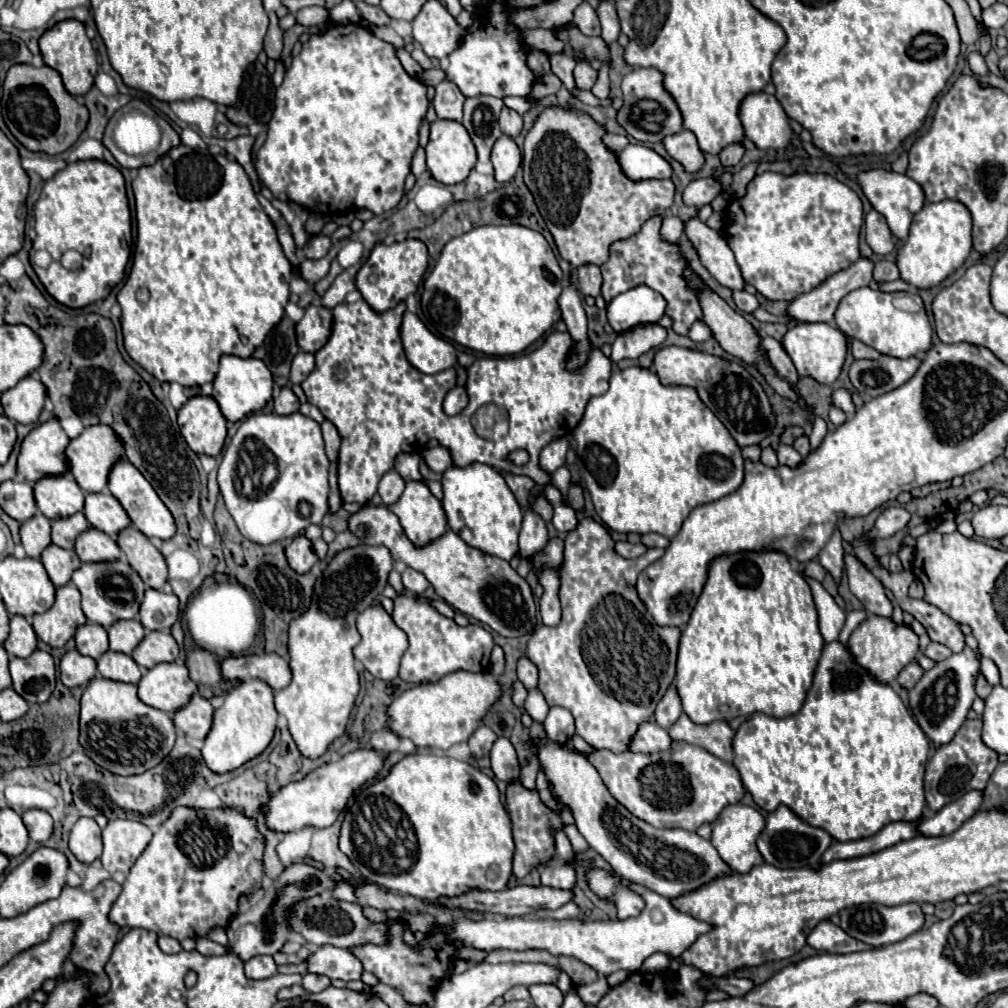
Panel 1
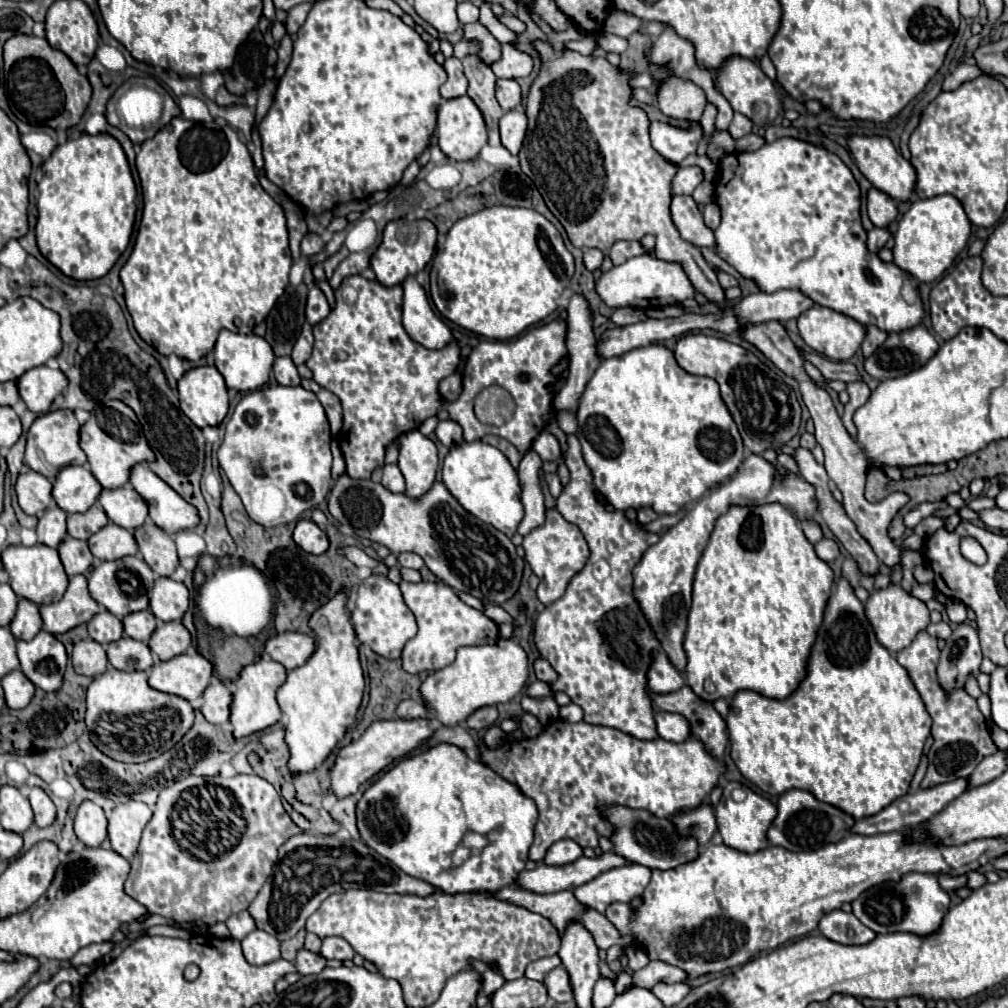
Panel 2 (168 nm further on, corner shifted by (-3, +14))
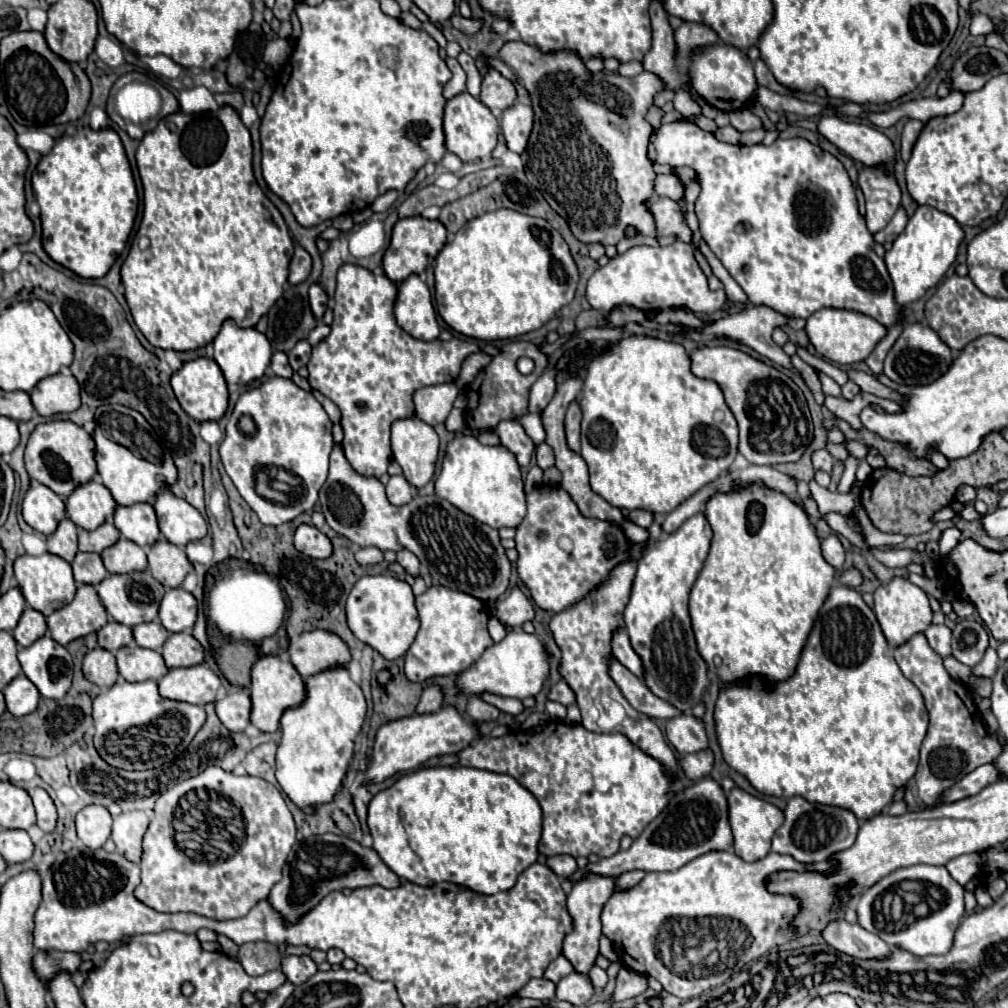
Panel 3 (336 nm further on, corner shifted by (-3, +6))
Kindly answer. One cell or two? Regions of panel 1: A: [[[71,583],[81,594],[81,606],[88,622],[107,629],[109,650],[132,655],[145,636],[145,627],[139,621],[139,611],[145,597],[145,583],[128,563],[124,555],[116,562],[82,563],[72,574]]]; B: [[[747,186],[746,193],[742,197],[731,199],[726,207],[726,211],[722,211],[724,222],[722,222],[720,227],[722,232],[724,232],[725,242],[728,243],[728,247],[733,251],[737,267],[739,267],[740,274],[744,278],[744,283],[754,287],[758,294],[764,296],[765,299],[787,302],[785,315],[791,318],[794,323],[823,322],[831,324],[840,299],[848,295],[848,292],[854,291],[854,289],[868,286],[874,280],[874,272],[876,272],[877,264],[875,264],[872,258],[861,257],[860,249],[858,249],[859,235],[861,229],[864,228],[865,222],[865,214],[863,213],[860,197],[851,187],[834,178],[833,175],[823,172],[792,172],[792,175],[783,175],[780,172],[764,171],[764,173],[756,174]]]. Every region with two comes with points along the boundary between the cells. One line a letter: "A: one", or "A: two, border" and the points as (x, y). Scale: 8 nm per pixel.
A: two, border (138, 618), (120, 619), (107, 630)
B: two, border (860, 256), (845, 269), (835, 272), (818, 286), (803, 292), (788, 303)

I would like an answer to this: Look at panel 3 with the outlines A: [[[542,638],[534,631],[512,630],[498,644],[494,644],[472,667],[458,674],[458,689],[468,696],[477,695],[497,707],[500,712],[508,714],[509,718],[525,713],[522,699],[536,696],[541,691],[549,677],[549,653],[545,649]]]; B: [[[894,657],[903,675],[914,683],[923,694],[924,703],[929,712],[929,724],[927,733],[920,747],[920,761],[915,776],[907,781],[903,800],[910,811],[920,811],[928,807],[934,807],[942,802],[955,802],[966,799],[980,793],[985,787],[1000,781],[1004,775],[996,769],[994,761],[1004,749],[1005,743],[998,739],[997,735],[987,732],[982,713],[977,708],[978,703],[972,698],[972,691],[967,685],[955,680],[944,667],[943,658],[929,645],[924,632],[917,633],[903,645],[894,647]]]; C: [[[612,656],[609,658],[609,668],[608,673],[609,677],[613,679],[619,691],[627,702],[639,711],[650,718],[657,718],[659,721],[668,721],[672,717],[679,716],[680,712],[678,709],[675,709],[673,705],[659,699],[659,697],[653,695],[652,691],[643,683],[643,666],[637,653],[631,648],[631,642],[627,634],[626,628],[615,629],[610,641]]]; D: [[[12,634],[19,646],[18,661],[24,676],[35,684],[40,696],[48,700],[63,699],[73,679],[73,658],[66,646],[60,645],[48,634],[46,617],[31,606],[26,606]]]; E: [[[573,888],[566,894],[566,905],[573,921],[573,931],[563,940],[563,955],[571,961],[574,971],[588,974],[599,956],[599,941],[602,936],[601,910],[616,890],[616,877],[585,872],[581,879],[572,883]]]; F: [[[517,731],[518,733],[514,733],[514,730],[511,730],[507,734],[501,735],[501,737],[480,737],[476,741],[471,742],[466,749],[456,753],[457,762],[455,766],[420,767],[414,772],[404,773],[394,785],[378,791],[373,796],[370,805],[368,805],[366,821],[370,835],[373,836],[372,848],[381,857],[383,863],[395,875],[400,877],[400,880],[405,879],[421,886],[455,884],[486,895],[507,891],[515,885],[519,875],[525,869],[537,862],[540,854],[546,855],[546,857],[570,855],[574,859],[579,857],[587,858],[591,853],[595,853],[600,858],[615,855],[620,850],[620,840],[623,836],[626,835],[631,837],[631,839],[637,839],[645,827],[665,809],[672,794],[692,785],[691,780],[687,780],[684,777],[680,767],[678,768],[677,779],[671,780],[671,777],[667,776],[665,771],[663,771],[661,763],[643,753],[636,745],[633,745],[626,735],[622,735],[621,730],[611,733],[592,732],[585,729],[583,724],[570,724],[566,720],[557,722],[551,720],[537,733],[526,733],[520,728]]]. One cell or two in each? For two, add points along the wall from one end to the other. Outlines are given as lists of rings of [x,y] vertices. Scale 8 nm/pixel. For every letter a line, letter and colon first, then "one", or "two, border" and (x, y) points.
A: two, border (479, 695), (484, 691), (489, 691), (497, 695), (514, 697), (520, 700)
B: two, border (993, 762), (980, 764), (965, 774), (942, 795), (942, 801)
C: two, border (612, 656), (627, 667), (641, 679)
D: two, border (47, 634), (43, 634), (27, 646), (19, 647)
E: one
F: two, border (455, 766), (505, 772), (536, 798), (541, 809), (541, 833), (537, 844), (540, 853)

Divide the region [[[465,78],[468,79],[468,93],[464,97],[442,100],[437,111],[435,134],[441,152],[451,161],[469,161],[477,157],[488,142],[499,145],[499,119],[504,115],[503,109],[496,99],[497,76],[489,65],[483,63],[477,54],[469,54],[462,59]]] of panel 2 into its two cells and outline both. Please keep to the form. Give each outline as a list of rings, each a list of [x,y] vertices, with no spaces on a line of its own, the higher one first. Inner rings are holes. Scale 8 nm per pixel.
[[[469,54],[462,59],[465,78],[468,79],[468,93],[477,105],[485,120],[489,133],[489,145],[499,145],[499,119],[504,115],[503,109],[496,99],[497,76],[489,65],[483,63],[477,54]]]
[[[467,95],[456,97],[456,99],[442,100],[437,111],[435,134],[438,137],[439,149],[451,161],[469,161],[473,157],[477,157],[484,145],[488,143],[488,133],[483,115]]]

